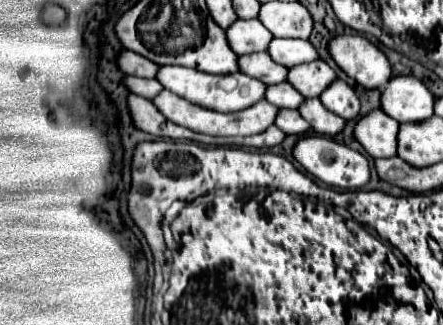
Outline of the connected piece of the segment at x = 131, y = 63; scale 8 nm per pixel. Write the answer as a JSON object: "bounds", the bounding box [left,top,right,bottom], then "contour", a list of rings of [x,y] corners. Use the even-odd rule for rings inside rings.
{"bounds":[118,50,158,78],"contour":[[[122,50],[118,54],[118,68],[124,72],[124,74],[130,74],[130,76],[140,76],[140,78],[154,78],[156,76],[156,70],[158,66],[154,62],[150,62],[148,58],[132,52],[132,50]]]}

